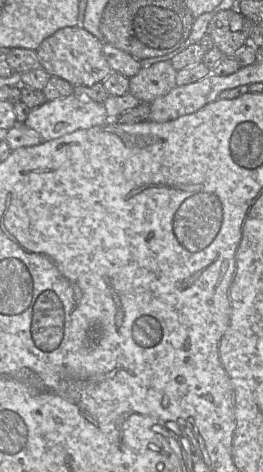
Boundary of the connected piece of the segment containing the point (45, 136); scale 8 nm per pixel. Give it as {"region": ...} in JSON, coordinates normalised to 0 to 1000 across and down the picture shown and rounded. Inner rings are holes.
{"region":[[[278,197],[118,231],[87,261],[144,280],[163,299],[186,299],[297,273],[392,265],[411,256],[422,254],[411,252],[392,218]]]}

